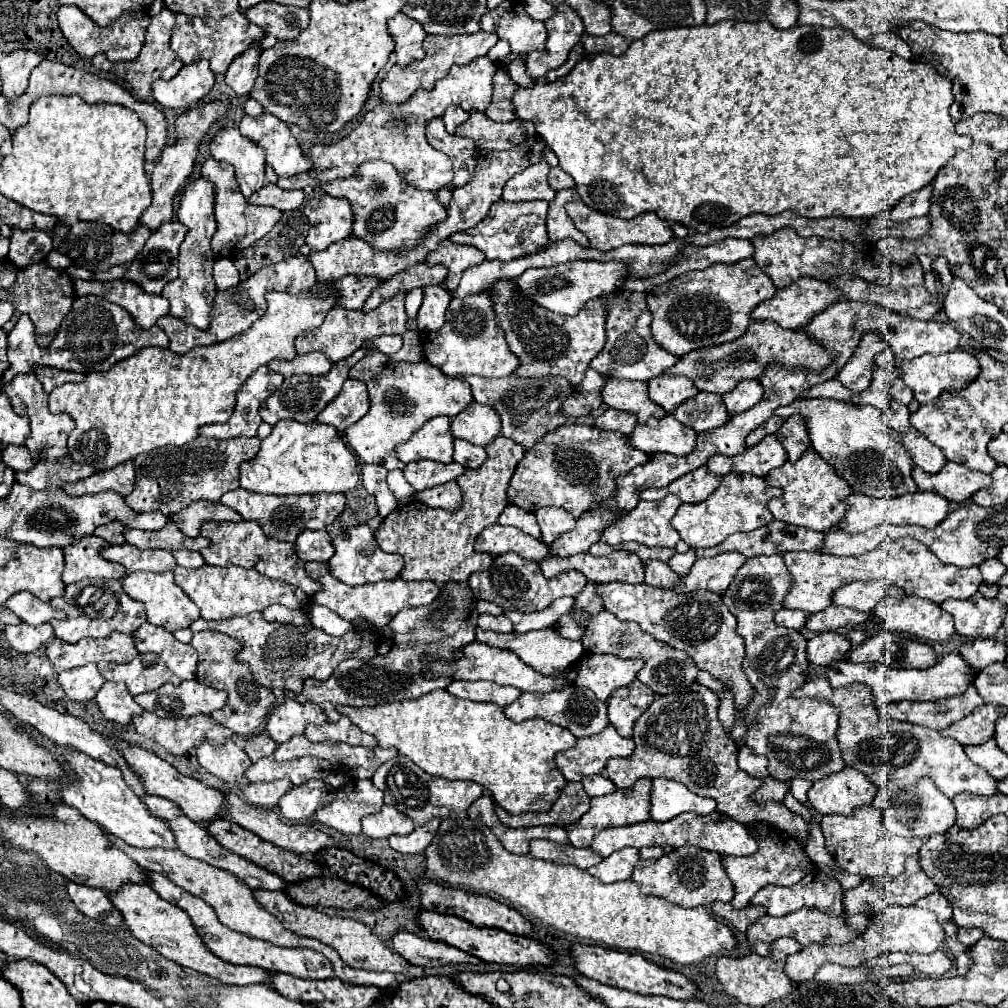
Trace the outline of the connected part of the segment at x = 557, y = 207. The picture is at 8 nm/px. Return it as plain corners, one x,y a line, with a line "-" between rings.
561,190
555,194
555,198
549,202
549,214
547,214
547,230
549,230
549,240
563,240
563,238
573,238
581,246
589,246
589,240
581,236
581,232
575,228
573,220
565,212
565,204
573,200
573,190

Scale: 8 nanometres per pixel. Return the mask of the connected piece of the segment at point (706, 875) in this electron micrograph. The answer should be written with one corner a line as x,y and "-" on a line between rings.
693,846
677,848
659,860
639,860
631,878
639,884
641,894
659,896
685,908
709,906
717,900
731,902
731,898
735,896
733,884
721,864
721,856
715,852
693,848

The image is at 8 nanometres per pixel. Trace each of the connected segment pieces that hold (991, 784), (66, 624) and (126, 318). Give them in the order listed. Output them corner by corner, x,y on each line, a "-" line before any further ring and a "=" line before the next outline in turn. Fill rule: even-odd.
817,678
817,680
809,680
803,686
799,686
793,692
795,698
817,698
823,700
827,704
835,704
839,708
839,730
837,730
837,738
839,738
839,746
843,752
843,760
847,766
863,772
879,790
887,790
889,794
897,794
901,788
913,786
919,778
929,776
935,780
935,784
939,786
941,792
945,792
949,798
961,794
961,792
971,792
971,794
981,794
981,796
989,796
997,792
997,780
993,780
983,768
979,768
977,764
973,764
967,756
963,746
953,740
953,738
943,738
939,732
929,730
929,728
921,728
921,726
913,726
909,722
895,722
895,724
885,724
881,720
881,714
877,710
877,706
873,704
873,694
869,692
869,686
865,684
849,684
845,688
831,688
831,684
827,682
827,678
=
81,580
77,584
69,584
61,598
53,598
51,606
63,610
67,614
65,620
53,620
55,636
65,642
79,642
81,638
107,638
111,632
133,634
143,622
147,622
145,606
137,600
131,600
119,580
-
91,592
89,596
85,594
=
83,296
73,300
73,308
69,316
61,322
61,328
49,348
39,348
35,342
34,329
30,318
23,314
15,328
7,336
7,356
11,362
11,368
3,374
1,384
11,382
13,376
17,374
29,374
31,366
49,366
49,368
61,368
61,370
73,370
81,374
89,374
95,370
107,370
115,362
129,358
141,348
147,346
157,346
157,348
167,348
169,338
161,328
151,328
151,330
141,330
135,326
131,314
123,310
117,304
111,304
99,296

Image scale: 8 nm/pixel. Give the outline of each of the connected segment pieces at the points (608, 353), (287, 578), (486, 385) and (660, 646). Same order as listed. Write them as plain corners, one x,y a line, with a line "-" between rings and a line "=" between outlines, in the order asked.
617,290
607,298
609,316
607,316
607,344
605,348
591,360
591,368
597,370
605,378
625,378
625,380
651,380
659,376
663,370
671,368
679,358
663,350
649,332
649,322
653,320
645,292
627,292
=
207,522
203,524
201,536
209,538
209,546
199,550
199,554
205,558
205,564
211,566
241,566
241,568
251,568
257,570
259,574
275,580
283,580
287,584
299,586
307,596
313,596
321,584
311,580
305,574
305,562
297,556
293,550
293,544
289,542
279,542
263,534
261,526
257,522
=
467,376
465,378
471,388
473,396
477,402
487,404
497,410
503,422
501,434
523,448
533,448
533,444
547,434
549,430
559,428
561,424
567,422
567,418
561,414
561,404
565,396
573,392
573,386
565,378
557,376
545,376
545,378
517,378
517,376
507,376
501,380
485,380
479,376
=
603,610
597,616
583,620
583,626
587,632
585,632
585,638
581,642
589,654
613,654
619,658
643,658
645,668
639,672
637,678
645,686
649,686
657,696
679,692
681,686
689,686
697,680
699,668
693,664
689,654
675,650
675,648
667,646
665,642
655,640
653,636
643,632
635,622
621,622
615,614

